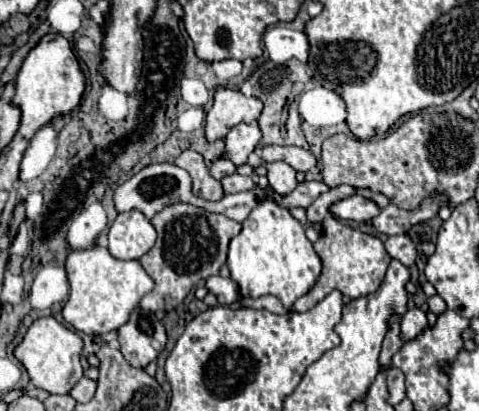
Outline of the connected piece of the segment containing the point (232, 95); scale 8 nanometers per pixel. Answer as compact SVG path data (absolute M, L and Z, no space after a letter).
M219 88L215 92L215 104L207 112L205 120L205 134L209 142L221 140L227 136L227 132L245 122L253 124L263 110L263 102L255 96L247 98L239 90L229 90L229 88Z

